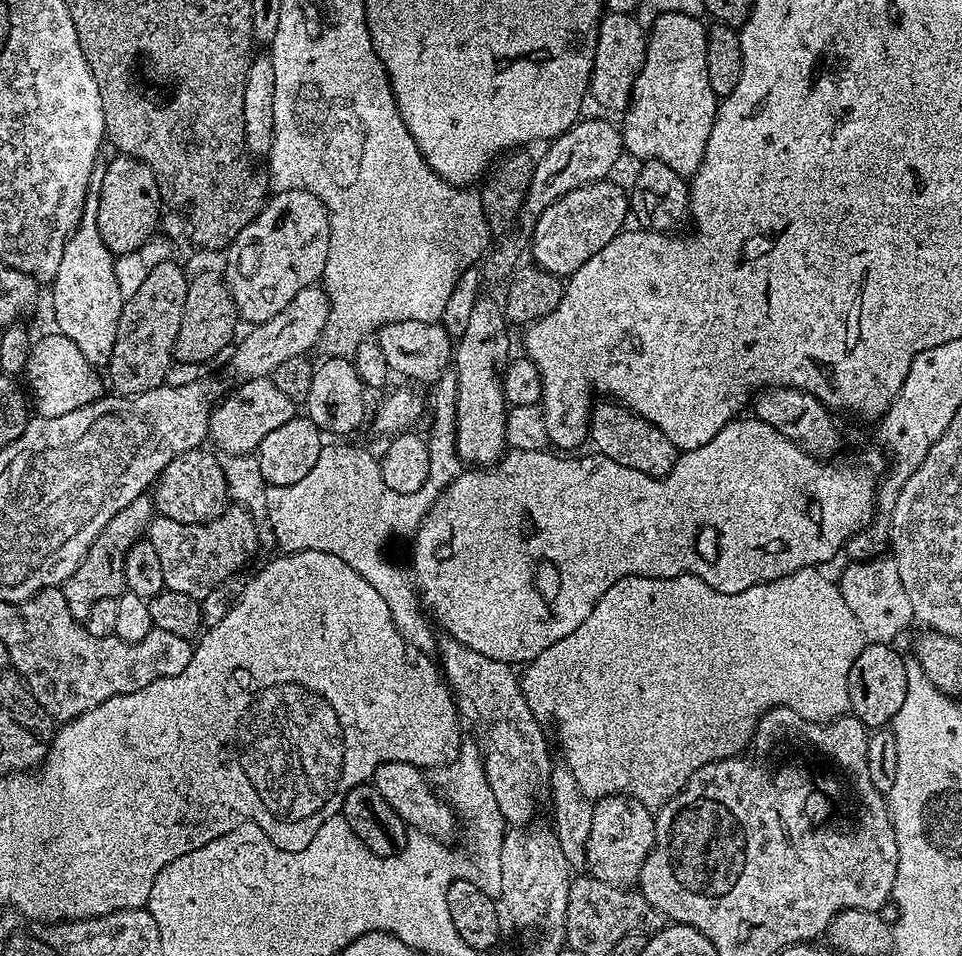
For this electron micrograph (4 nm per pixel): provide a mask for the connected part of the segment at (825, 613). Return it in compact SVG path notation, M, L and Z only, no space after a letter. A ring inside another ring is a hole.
M803 568L789 576L750 586L750 590L742 590L738 594L722 594L706 586L706 582L698 577L687 574L661 580L649 576L627 576L614 582L614 586L610 586L610 590L598 598L594 610L590 610L590 618L586 618L586 622L582 622L574 634L566 634L566 638L554 642L554 646L546 646L538 658L527 661L523 669L524 676L522 672L519 682L532 713L542 722L548 722L552 716L556 723L556 736L564 751L563 763L574 774L584 796L632 796L646 807L656 810L671 796L679 794L684 783L711 760L729 760L732 756L740 755L756 733L756 723L771 708L789 708L816 724L827 724L845 715L849 711L850 666L854 666L854 658L858 658L865 643L858 618L846 606L839 583L830 578L822 578L816 568Z

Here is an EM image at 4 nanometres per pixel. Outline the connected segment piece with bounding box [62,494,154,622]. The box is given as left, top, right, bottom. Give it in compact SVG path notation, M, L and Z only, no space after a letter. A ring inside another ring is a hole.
M145 494L134 498L130 506L122 506L122 510L118 510L118 514L114 514L114 518L110 518L110 522L102 526L98 538L94 538L78 570L74 570L74 574L70 574L68 581L62 585L66 606L70 606L70 614L74 614L76 620L84 621L86 614L90 614L90 606L94 606L94 602L102 602L102 598L119 598L126 591L124 586L126 554L130 546L147 533L153 519L154 500L151 495Z

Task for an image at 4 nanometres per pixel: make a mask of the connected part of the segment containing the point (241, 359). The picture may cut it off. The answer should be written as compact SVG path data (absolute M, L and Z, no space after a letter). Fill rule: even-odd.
M313 284L298 290L298 294L294 294L294 299L286 302L286 307L278 310L274 318L253 323L252 329L244 337L243 335L239 337L240 345L238 340L231 349L233 352L232 361L228 364L229 374L236 379L236 382L263 380L271 377L281 362L311 353L312 346L315 343L317 345L323 337L325 324L329 318L329 306L330 302L323 287Z

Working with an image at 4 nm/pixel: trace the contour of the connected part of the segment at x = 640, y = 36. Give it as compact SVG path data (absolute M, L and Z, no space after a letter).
M605 11L600 17L600 29L594 50L594 66L592 77L588 83L591 99L596 99L604 108L609 108L617 114L623 113L628 107L632 95L632 84L644 61L644 46L646 43L646 28L636 21L635 15L614 14Z

